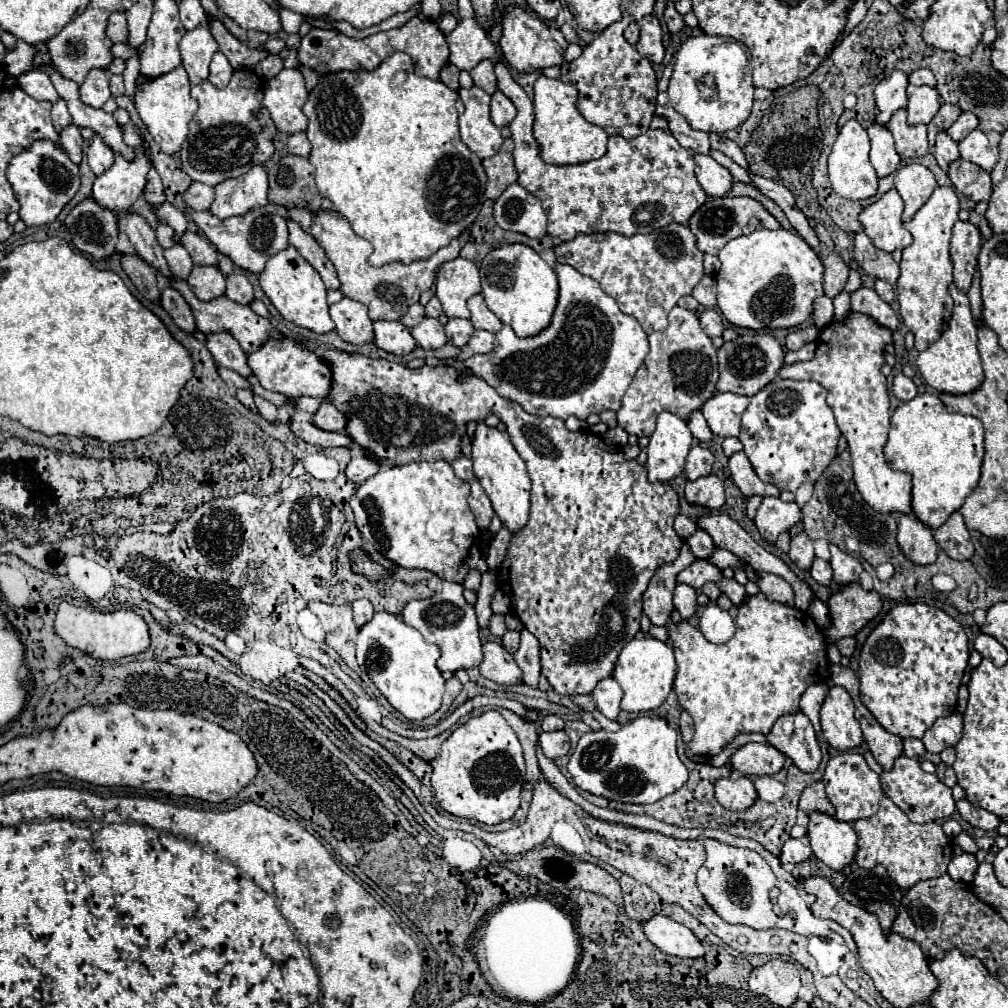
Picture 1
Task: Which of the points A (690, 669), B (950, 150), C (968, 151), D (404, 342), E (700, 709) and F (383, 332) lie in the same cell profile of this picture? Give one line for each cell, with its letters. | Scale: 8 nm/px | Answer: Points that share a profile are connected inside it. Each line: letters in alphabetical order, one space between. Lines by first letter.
A E
B
C
D F

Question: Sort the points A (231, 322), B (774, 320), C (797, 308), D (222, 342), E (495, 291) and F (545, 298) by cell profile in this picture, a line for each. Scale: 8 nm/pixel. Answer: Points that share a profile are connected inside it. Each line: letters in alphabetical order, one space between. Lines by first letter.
A
B C
D
E F

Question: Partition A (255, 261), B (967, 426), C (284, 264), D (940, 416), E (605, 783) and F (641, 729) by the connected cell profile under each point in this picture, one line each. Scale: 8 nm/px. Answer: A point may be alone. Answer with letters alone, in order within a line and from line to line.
A
B D
C
E F

